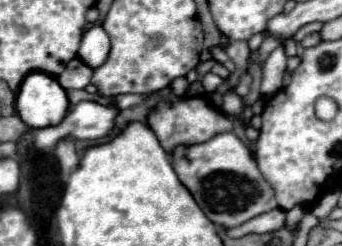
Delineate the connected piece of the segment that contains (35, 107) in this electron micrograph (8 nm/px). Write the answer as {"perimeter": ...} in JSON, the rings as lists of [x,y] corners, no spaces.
{"perimeter":[[[30,73],[18,89],[16,111],[28,127],[58,125],[70,109],[66,91],[48,73]]]}

